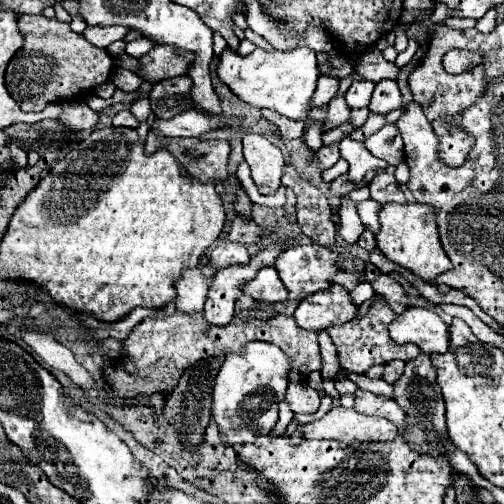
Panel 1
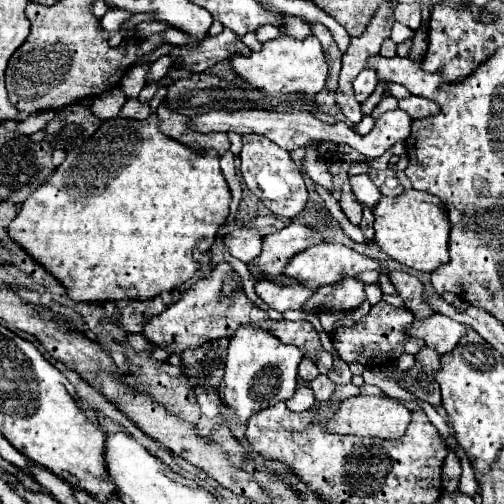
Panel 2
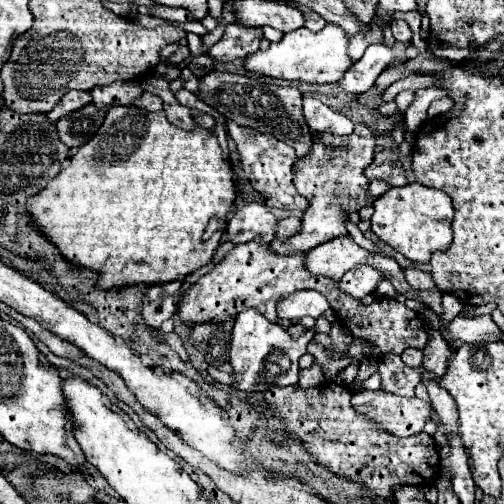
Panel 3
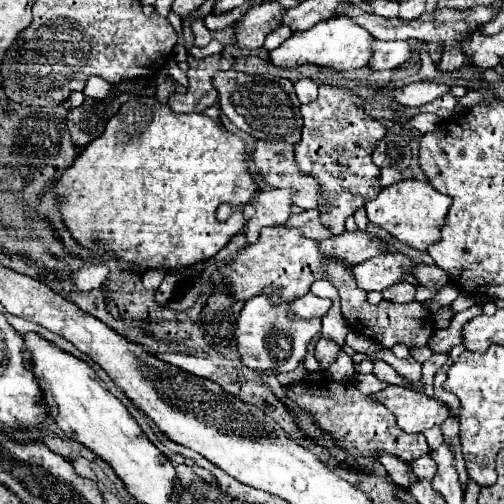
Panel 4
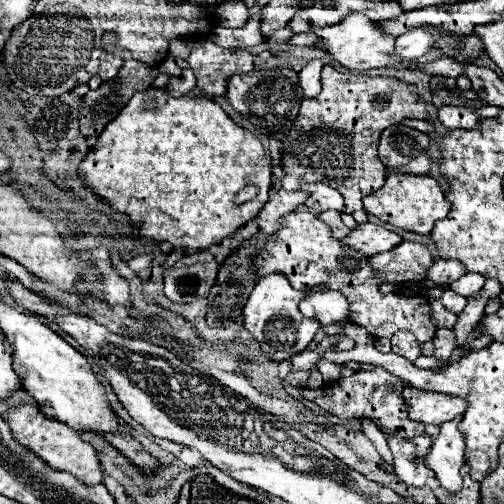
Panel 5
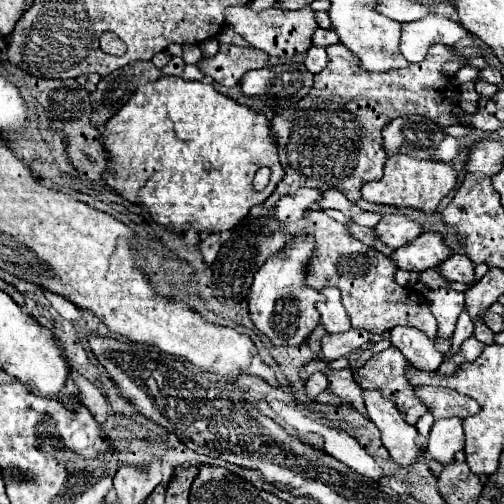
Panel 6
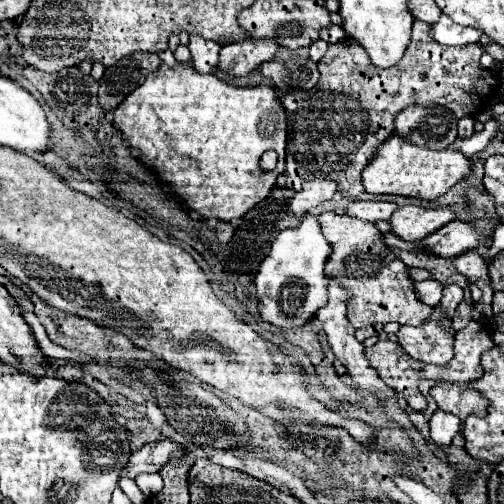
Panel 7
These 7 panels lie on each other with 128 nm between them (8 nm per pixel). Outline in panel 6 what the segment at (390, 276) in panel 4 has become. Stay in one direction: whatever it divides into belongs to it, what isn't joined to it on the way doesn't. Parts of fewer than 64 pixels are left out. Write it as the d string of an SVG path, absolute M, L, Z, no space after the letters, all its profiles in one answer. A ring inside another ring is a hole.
M426 232L420 238L412 240L412 244L404 244L396 248L390 260L400 270L424 272L440 266L448 256L450 256L450 248L446 248L444 240L438 234Z

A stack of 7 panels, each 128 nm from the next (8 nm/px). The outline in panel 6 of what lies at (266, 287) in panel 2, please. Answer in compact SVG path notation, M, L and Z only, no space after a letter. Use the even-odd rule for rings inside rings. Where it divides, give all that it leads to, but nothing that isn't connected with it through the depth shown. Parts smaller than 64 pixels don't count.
M324 288L320 292L324 294L324 302L316 304L316 310L320 312L320 324L326 328L326 332L332 332L332 334L348 332L350 320L348 320L348 312L340 302L340 290Z

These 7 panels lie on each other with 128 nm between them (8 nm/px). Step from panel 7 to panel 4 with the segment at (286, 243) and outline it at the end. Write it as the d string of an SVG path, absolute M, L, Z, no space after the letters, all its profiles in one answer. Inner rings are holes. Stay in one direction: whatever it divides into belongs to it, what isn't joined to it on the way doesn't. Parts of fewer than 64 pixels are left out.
M266 294L250 298L236 322L236 346L240 352L240 360L244 366L252 370L272 370L274 374L294 370L302 358L306 356L306 346L314 334L322 330L320 320L290 320L288 318L288 304L274 306Z

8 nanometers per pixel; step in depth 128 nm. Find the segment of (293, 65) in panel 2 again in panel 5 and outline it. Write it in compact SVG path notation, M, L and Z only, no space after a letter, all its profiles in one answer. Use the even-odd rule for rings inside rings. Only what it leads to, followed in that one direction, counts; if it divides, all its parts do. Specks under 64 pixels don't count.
M348 14L342 22L338 22L336 26L328 26L322 30L310 30L314 36L318 36L320 42L316 42L316 48L328 52L342 68L350 68L350 70L370 70L370 68L382 68L382 66L410 66L410 62L406 60L398 60L394 58L394 38L382 34L382 30L368 20L364 14Z

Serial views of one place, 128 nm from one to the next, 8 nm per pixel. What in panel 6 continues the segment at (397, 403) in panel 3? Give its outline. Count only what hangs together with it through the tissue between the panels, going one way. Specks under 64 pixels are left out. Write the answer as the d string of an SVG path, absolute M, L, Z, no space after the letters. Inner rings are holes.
M416 386L414 396L432 412L434 420L440 418L468 418L472 414L480 412L480 406L476 400L462 396L454 390L448 388L438 388L438 386Z

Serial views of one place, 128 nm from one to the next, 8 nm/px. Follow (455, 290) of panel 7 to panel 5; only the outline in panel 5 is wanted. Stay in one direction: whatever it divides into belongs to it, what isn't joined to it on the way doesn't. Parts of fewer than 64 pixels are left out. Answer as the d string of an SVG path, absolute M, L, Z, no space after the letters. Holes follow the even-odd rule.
M450 288L442 294L440 302L442 302L448 310L452 310L452 312L456 312L456 314L460 314L466 306L466 298L464 298L464 296L458 296L458 294L452 292ZM442 328L442 330L436 330L436 336L432 338L436 350L434 350L434 356L438 360L446 360L450 358L452 350L456 348L456 338L454 338L454 332L448 330L448 328Z

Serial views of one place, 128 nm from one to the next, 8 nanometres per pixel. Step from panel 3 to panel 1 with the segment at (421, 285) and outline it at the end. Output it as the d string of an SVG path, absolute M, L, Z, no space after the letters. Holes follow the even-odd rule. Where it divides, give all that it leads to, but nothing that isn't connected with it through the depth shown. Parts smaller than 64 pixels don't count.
M380 274L370 283L374 292L380 294L396 314L400 314L408 308L408 298L404 294L404 288L396 282L391 274Z

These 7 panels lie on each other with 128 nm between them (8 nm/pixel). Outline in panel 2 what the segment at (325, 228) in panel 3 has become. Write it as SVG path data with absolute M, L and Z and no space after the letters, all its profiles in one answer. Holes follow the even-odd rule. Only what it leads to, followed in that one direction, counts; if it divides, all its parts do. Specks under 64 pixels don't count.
M290 224L290 226L282 228L280 232L274 232L264 238L262 252L256 260L252 260L248 264L248 270L254 280L258 280L262 274L280 276L286 262L294 254L298 254L314 244L320 244L322 240L324 238L316 230L310 230L300 224Z

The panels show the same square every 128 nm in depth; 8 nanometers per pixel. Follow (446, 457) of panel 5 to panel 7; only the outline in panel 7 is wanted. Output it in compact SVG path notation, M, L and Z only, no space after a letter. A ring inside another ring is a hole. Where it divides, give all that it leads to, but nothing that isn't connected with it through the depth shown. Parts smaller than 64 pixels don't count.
M436 410L432 420L430 420L430 436L434 440L434 444L438 446L448 446L452 442L452 438L460 432L460 418L456 418L454 414Z

